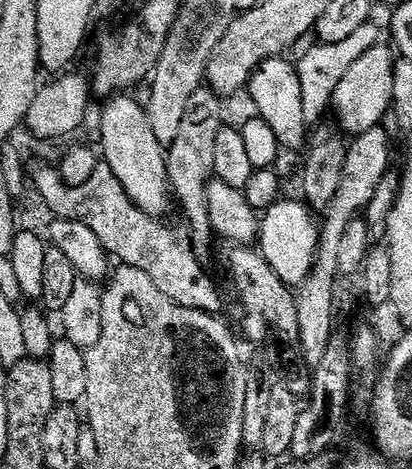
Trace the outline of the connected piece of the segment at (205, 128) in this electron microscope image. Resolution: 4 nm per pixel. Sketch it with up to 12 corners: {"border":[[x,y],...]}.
{"border":[[197,89],[165,150],[166,179],[194,232],[210,249],[206,187],[223,98]]}

